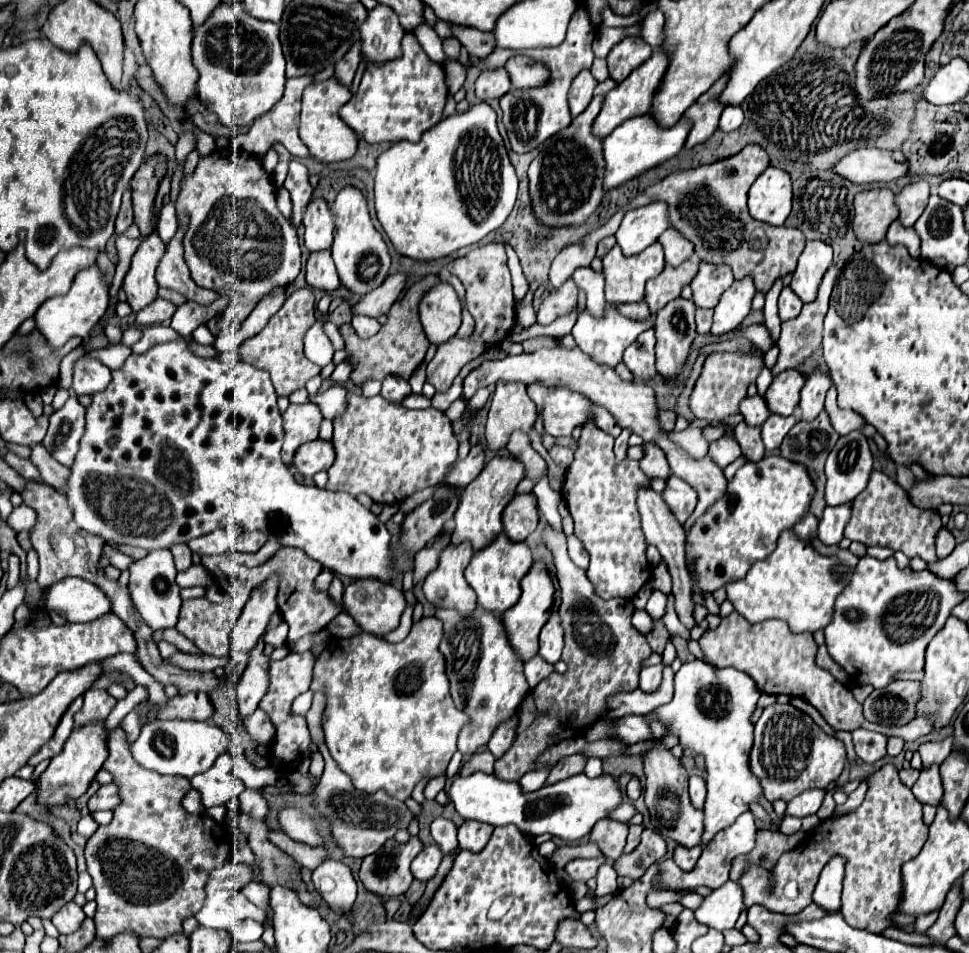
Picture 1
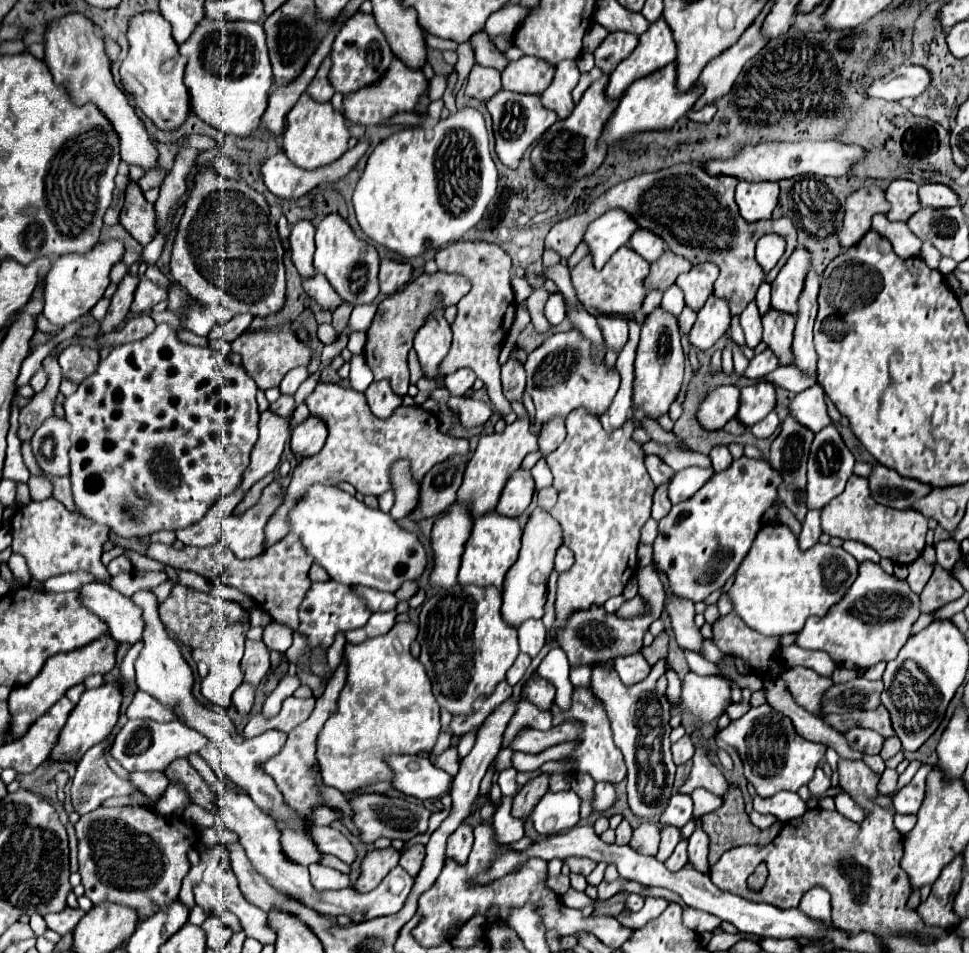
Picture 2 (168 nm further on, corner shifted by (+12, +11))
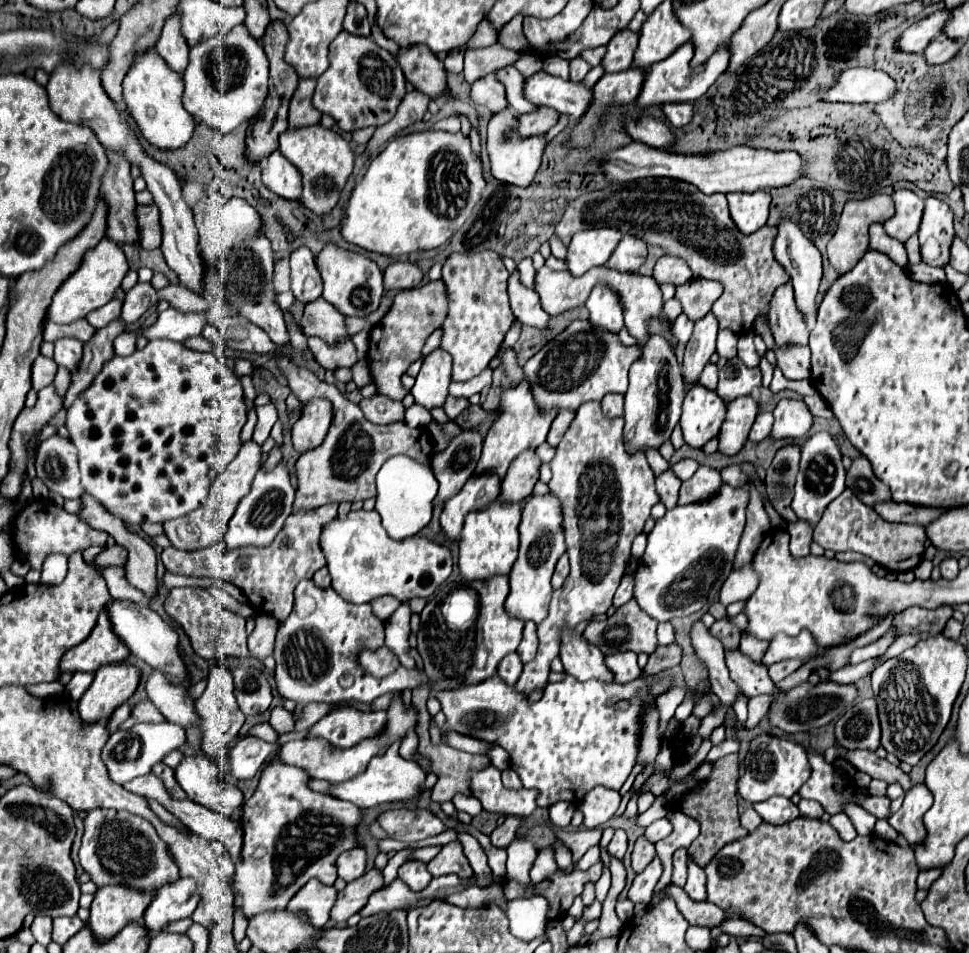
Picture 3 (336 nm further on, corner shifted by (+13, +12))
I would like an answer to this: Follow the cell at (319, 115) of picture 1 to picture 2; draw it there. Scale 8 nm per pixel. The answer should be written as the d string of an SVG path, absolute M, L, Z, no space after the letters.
M302 94L294 104L294 108L288 112L288 128L282 140L284 140L284 154L298 168L320 168L332 164L348 150L350 134L344 116L334 112L330 102L318 104L312 102L312 98L306 98L306 94Z

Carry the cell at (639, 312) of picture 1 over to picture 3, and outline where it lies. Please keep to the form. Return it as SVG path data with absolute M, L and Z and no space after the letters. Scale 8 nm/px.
M609 393L605 399L601 399L601 409L605 417L623 417L623 395Z

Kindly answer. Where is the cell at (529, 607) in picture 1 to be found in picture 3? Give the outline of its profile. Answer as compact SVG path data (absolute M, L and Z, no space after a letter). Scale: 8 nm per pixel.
M533 495L525 507L523 517L519 525L521 533L521 545L519 545L519 557L509 573L509 585L511 591L505 601L505 611L521 621L535 621L541 623L549 613L549 601L551 601L551 575L555 569L557 559L565 553L565 539L561 529L561 513L559 513L559 501L549 495Z

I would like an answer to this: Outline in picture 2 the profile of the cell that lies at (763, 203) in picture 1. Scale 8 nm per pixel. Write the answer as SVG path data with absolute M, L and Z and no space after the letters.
M740 182L736 186L736 204L740 208L740 216L746 222L758 222L768 220L778 204L778 184L776 182L760 182L760 184L748 184Z

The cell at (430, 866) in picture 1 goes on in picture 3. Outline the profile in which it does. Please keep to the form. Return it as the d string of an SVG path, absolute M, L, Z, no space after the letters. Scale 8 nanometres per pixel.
M409 859L399 867L399 879L403 879L411 889L419 891L419 889L429 885L431 873L427 873L427 863L425 861Z

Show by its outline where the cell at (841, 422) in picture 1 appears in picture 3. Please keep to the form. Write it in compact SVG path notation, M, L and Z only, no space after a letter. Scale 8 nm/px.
M781 399L773 415L775 423L771 437L775 439L801 439L813 427L813 415L803 401Z

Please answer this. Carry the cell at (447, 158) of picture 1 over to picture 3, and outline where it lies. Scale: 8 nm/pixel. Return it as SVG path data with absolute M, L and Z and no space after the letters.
M421 131L393 139L369 165L363 179L355 185L347 203L347 219L343 223L343 237L367 251L399 257L415 251L429 251L445 245L471 217L487 181L483 177L483 163L471 149L469 135L449 131Z

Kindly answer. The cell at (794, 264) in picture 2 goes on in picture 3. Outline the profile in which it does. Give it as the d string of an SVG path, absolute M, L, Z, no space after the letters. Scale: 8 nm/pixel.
M789 281L773 293L767 317L769 317L769 327L773 331L777 345L787 345L787 343L805 345L807 343L809 327L805 325L803 315L795 307L793 289Z

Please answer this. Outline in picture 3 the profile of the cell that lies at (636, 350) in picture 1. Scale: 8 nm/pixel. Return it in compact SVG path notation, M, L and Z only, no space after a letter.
M597 285L591 291L585 307L589 309L591 325L611 333L619 333L623 329L623 309L619 305L619 297L609 287Z

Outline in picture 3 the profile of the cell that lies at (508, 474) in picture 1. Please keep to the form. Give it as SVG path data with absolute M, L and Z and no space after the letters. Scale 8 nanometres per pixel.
M527 379L521 381L517 387L503 391L499 409L501 409L501 415L499 415L499 419L493 421L493 425L491 425L485 441L483 441L483 453L481 453L481 459L479 459L477 467L475 467L475 475L493 471L493 473L499 475L499 479L503 479L505 473L507 473L509 463L519 453L533 451L535 447L539 447L541 443L545 443L549 427L551 427L551 423L553 423L553 419L557 415L557 409L551 409L551 411L545 411L545 413L541 413L537 409Z

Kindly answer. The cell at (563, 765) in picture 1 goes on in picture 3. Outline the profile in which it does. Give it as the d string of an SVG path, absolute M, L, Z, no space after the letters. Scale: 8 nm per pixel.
M507 815L505 821L501 825L497 825L497 829L491 833L491 843L497 847L507 847L513 841L515 833L523 827L523 821L525 821L525 817Z

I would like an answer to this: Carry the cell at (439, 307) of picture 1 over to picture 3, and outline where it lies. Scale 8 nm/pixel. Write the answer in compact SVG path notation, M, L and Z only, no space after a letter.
M437 347L423 359L423 367L411 389L415 403L427 409L443 405L449 383L451 383L451 355Z

